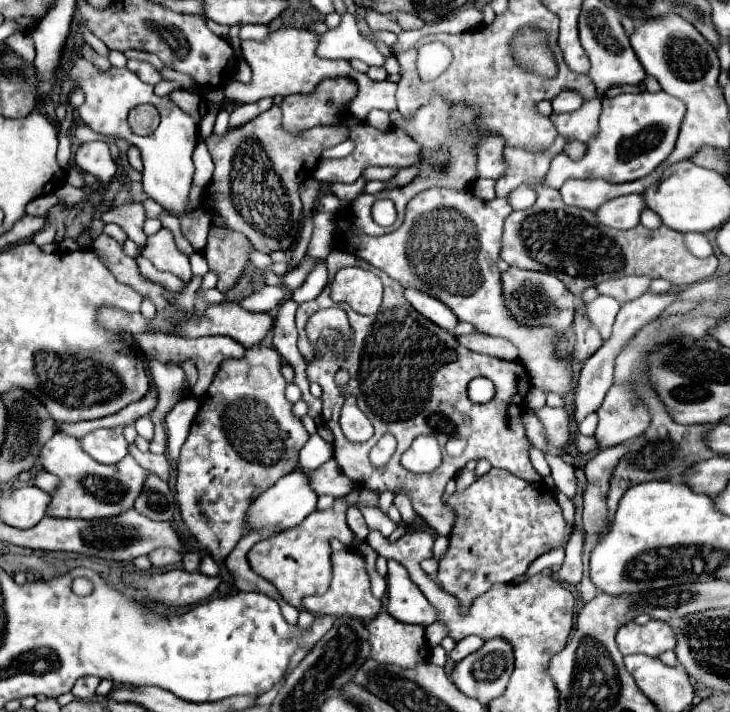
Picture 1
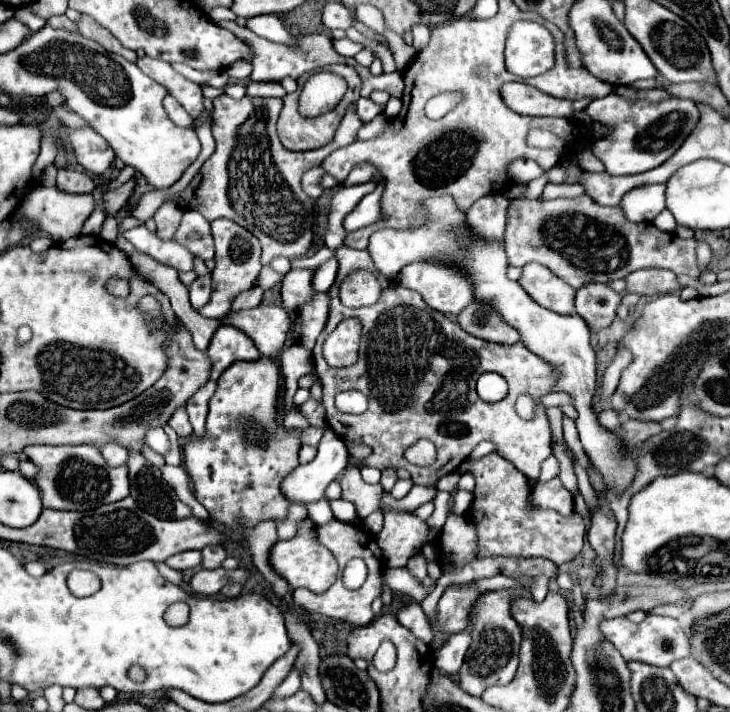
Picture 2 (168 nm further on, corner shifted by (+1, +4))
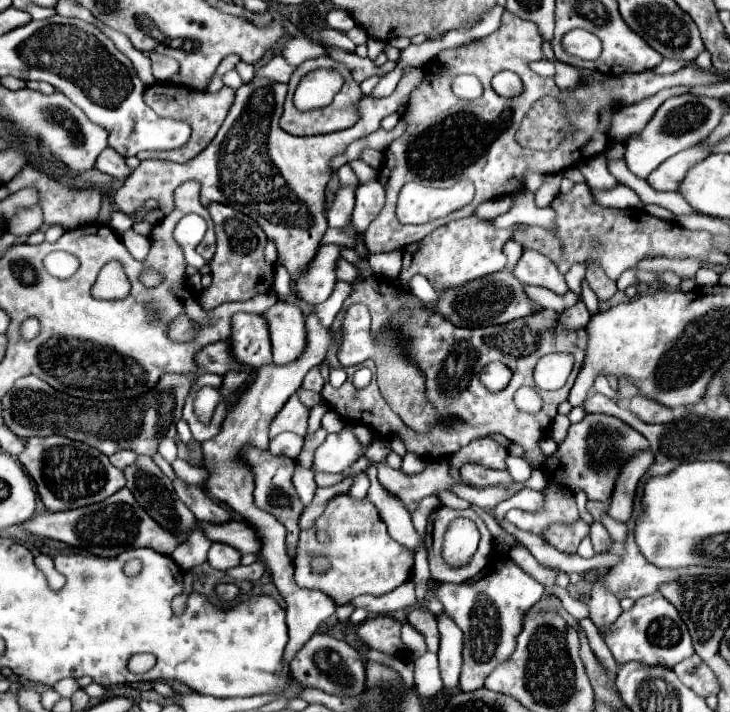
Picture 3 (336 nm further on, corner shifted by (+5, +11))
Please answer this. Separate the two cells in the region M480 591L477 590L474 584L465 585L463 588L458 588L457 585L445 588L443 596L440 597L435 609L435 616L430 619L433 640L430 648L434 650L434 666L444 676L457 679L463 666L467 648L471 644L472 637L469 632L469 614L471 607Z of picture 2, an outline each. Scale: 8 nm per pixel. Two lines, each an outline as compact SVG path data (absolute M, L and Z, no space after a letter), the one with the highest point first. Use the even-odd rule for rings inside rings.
M474 584L458 588L457 585L445 588L435 609L435 616L430 619L433 640L432 650L441 648L446 640L455 633L469 629L471 607L480 591Z
M469 629L451 635L441 648L434 650L435 669L448 678L457 679L471 641Z

